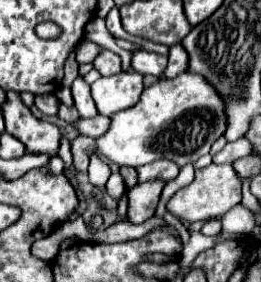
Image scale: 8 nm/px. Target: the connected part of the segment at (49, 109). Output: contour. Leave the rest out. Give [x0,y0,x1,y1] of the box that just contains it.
[34,95,58,117]

